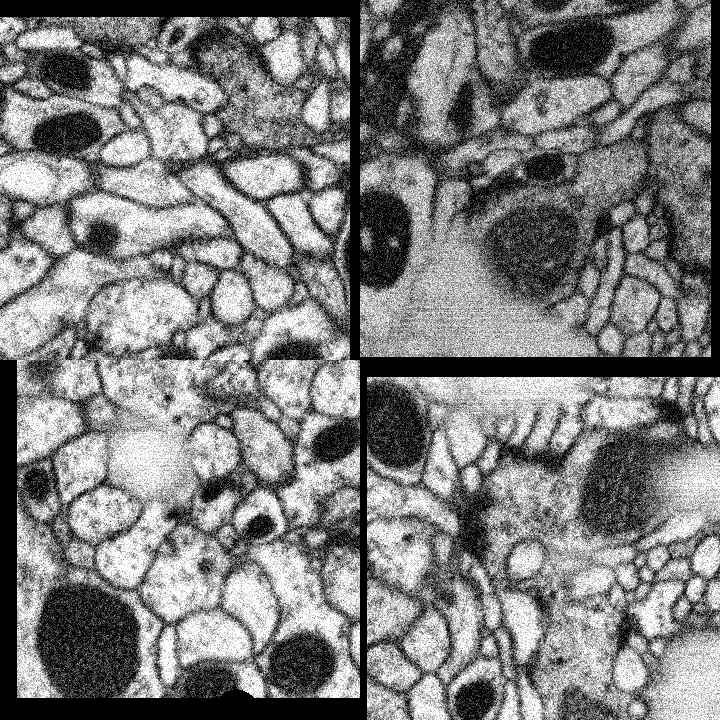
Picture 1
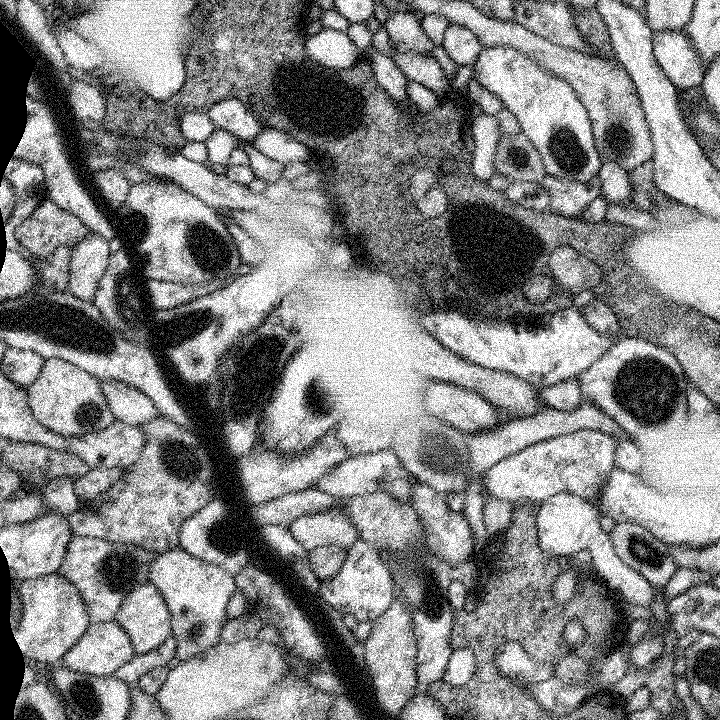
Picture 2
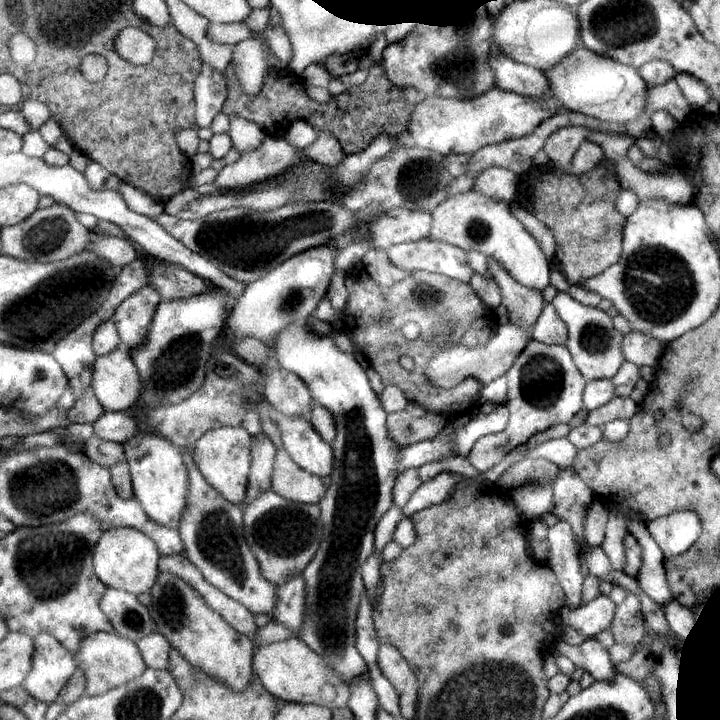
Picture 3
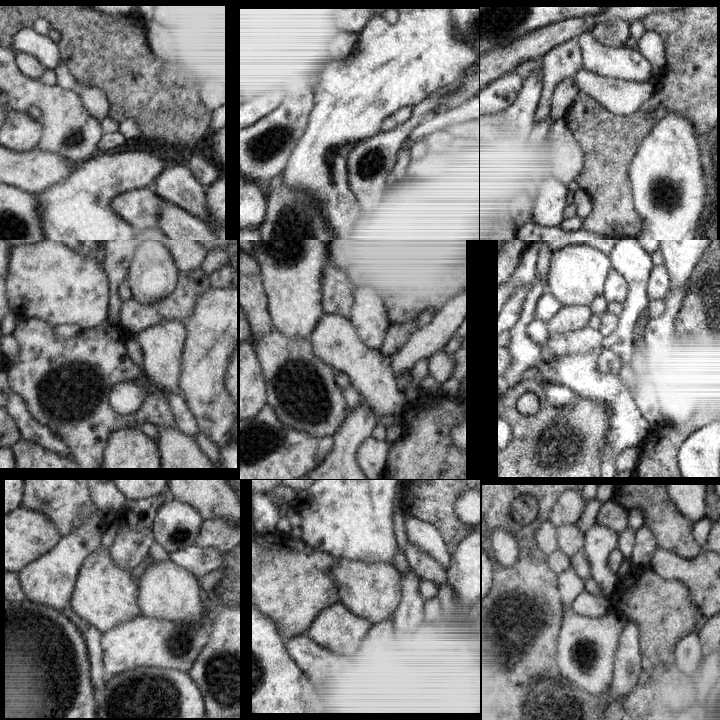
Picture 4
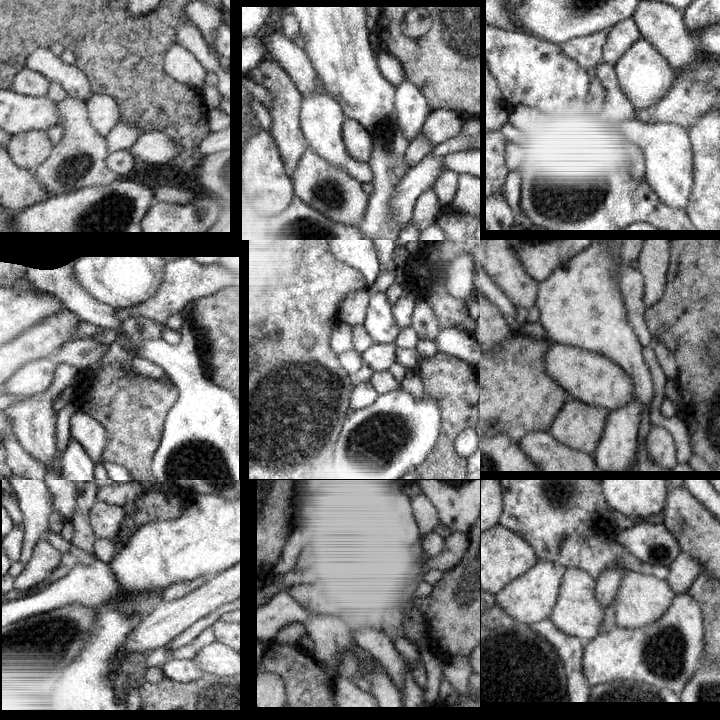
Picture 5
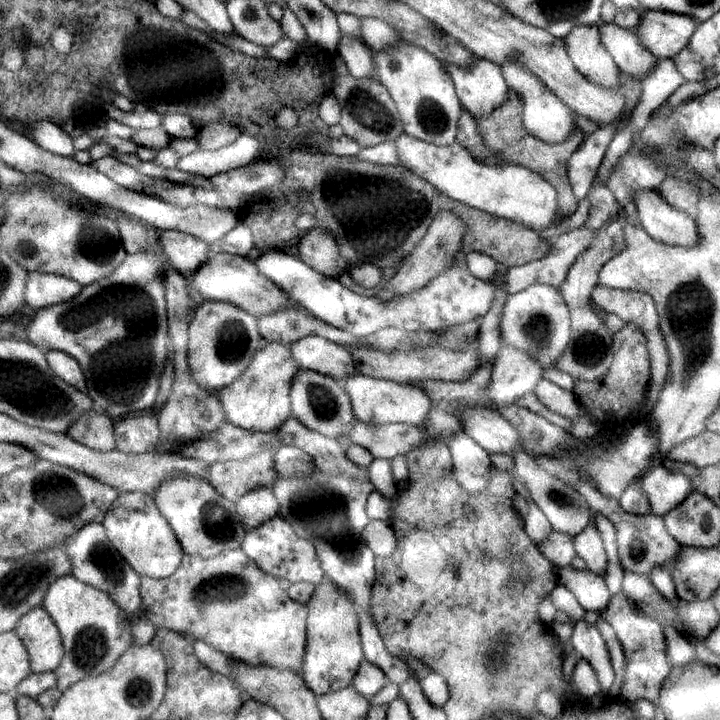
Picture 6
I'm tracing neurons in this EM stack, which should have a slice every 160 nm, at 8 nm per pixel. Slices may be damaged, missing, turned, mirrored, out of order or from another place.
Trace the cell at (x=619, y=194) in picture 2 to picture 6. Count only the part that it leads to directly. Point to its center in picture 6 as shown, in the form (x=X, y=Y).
(x=480, y=91)

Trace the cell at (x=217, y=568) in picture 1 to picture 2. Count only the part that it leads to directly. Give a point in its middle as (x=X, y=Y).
(x=144, y=613)

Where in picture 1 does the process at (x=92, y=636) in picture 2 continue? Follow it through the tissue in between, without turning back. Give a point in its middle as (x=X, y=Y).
(x=122, y=560)

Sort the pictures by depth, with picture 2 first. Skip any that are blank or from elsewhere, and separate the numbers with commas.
2, 6, 3, 5, 4, 1

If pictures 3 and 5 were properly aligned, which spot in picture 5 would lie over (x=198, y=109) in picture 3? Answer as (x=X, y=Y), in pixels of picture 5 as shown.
(x=211, y=50)

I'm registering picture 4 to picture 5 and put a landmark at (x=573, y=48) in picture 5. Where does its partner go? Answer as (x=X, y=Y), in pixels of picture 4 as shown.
(x=75, y=255)

